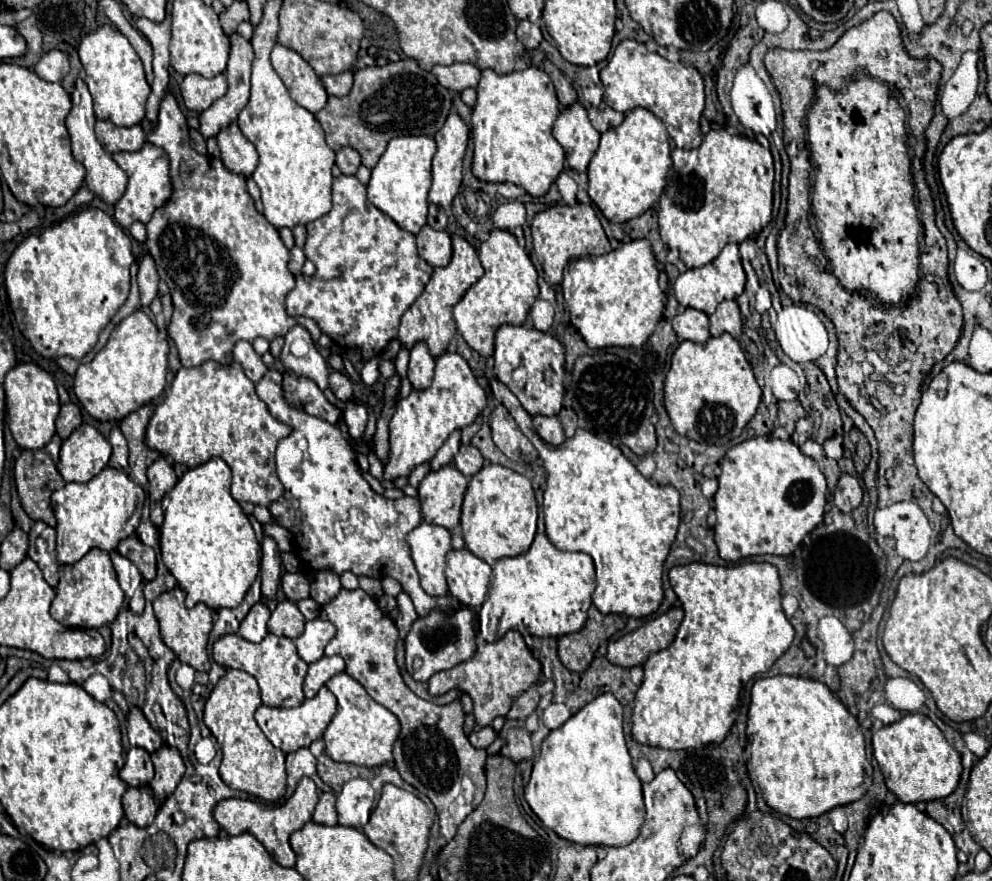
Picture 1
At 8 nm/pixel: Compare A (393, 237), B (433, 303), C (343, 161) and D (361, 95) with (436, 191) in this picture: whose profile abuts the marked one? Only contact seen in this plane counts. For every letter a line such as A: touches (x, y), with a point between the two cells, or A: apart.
A: apart
B: apart
C: apart
D: touches (443, 124)

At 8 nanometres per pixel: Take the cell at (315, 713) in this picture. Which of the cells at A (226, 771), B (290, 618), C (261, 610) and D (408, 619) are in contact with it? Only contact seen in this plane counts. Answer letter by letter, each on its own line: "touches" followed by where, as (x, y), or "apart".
A: touches (264, 733)
B: apart
C: apart
D: apart

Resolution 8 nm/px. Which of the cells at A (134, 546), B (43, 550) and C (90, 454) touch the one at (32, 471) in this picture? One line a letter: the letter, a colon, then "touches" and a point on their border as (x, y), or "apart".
A: apart
B: touches (44, 523)
C: touches (60, 474)

